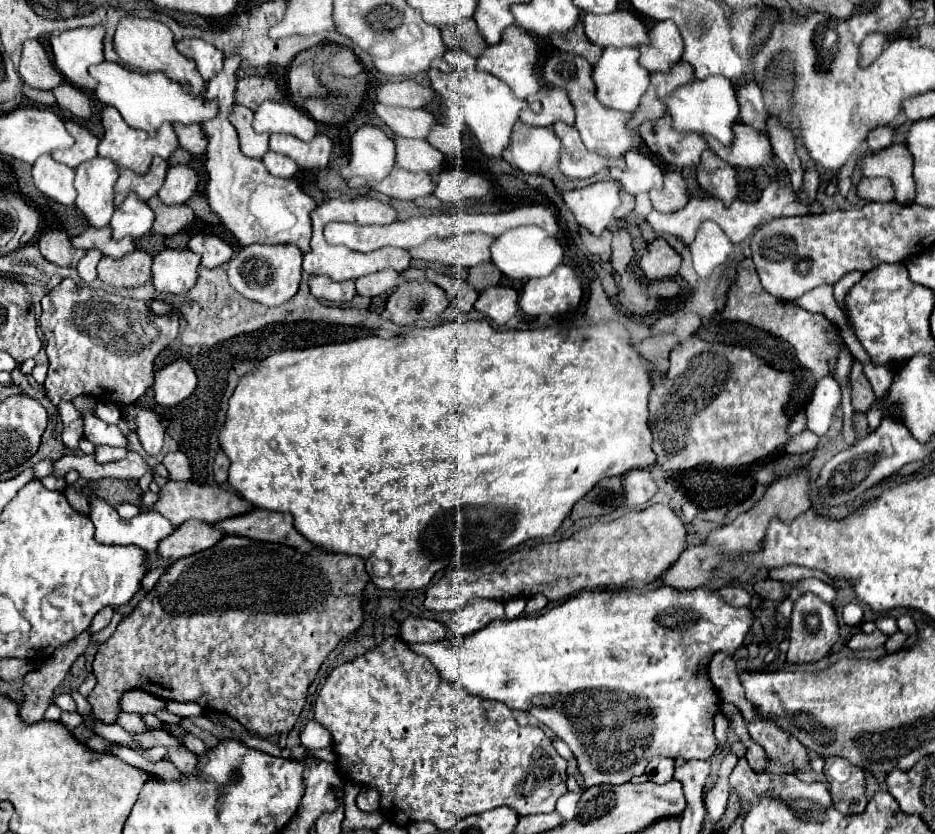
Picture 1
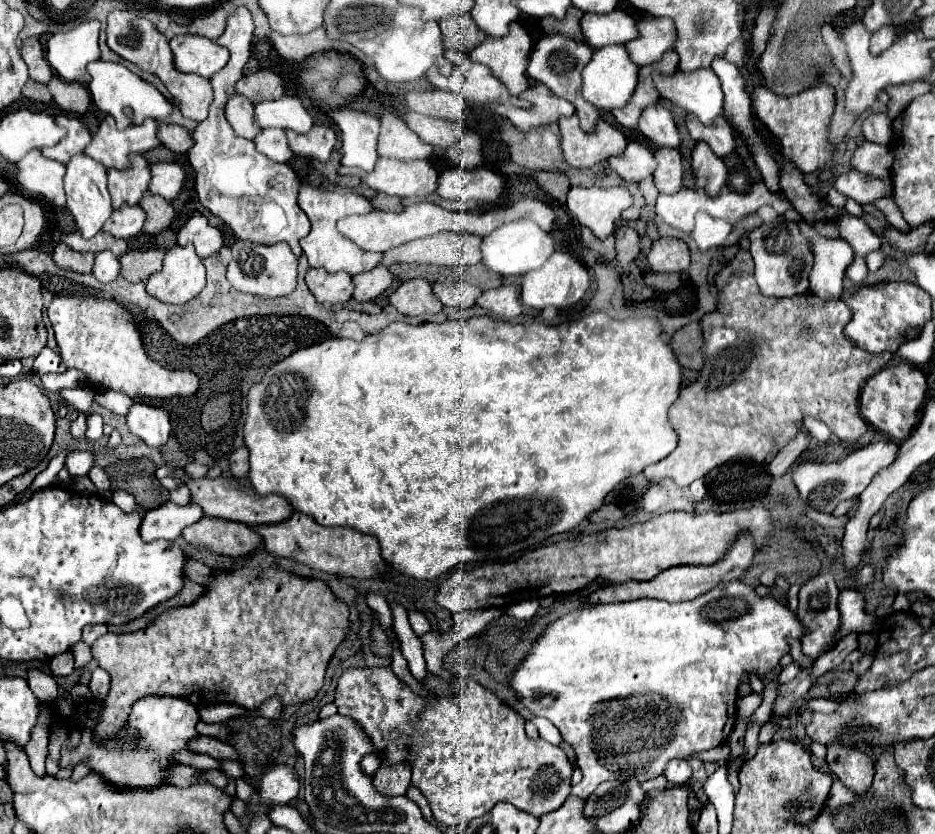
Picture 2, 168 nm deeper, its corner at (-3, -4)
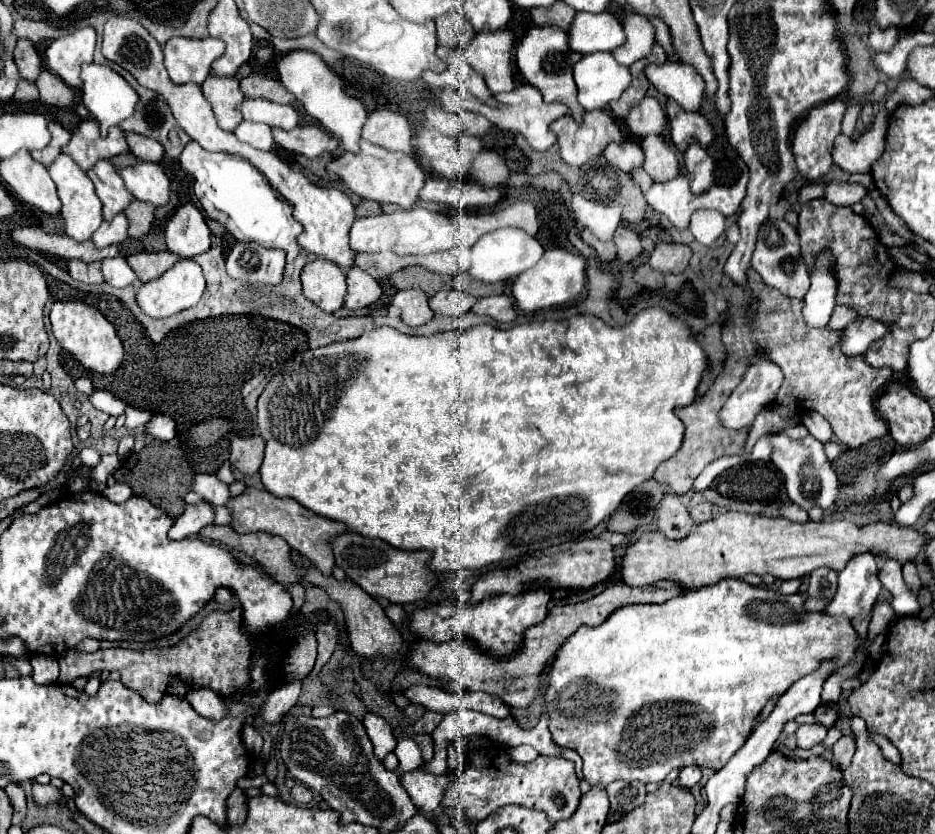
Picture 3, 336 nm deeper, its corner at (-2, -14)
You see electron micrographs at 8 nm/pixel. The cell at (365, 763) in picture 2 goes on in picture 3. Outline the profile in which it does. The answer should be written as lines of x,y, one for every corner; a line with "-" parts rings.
367,714
363,722
365,722
367,736
371,738
371,742
375,746
375,756
379,760
383,760
397,746
397,738
393,736
391,726
383,718
379,718
375,714

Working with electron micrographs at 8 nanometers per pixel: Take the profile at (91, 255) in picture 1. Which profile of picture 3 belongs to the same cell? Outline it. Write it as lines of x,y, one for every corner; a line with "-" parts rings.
123,256
103,260
103,278
107,284
111,284
115,288
125,288
129,284
137,284
137,276
127,266
127,260

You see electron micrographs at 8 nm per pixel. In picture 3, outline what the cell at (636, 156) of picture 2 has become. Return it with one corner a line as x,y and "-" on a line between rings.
625,140
621,144
609,144
603,150
603,156
609,164
617,166
623,172
631,172
633,168
643,164
643,152
641,146
635,140

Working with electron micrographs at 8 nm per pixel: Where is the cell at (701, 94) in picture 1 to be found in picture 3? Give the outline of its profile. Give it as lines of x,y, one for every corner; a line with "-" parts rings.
667,60
665,64
647,64
645,76
667,98
673,98
685,110
697,112
705,98
705,82
693,72
695,68
685,62

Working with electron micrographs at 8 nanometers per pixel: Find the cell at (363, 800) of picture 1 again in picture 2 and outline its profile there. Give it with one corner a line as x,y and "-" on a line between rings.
380,768
376,774
374,774
374,780
372,780
374,788
378,794
382,796
404,796
408,786
410,786
410,770
408,768

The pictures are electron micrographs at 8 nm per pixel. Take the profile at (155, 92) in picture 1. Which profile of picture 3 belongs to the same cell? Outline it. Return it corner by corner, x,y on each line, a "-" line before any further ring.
95,62
83,64
81,66
81,78
83,78
81,102
87,106
87,110
99,122
101,136
105,136
111,126
117,126
121,120
125,120
133,114
133,108
137,104
137,92
113,68
103,66
103,64
95,64

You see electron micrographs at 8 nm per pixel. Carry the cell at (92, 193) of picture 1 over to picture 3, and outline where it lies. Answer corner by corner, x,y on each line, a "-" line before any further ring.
59,154
55,162
49,166
49,174
57,186
59,200
61,200
61,216
65,220
65,234
71,236
77,242
85,242
91,238
91,234
97,230
97,226
103,222
101,218
101,200
95,194
95,186
89,180
87,172
67,154

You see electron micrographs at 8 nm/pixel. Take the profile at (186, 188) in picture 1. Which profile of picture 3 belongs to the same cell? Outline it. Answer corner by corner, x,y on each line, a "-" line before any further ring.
137,162
119,170
127,190
143,202
165,206
169,202
169,178
155,162

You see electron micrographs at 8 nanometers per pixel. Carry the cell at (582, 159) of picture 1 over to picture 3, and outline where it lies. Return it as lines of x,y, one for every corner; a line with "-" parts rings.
605,110
583,114
583,122
575,122
569,114
551,124
561,146
561,158
571,166
583,166
597,158
609,142
623,142
623,134

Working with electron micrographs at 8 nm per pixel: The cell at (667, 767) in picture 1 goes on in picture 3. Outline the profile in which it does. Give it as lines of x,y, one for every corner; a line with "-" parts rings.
685,766
679,774
679,784
693,788
701,780
701,768
699,766

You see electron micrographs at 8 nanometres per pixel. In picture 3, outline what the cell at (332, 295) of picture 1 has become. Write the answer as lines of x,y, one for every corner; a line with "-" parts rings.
313,260
301,272
303,294
325,312
335,312
343,306
347,294
343,270
329,260

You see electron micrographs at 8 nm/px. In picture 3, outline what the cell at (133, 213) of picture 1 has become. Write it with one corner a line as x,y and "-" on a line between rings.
117,214
117,218
113,218
111,222
103,222
95,234
93,234
93,242
97,248
105,248
109,244
119,244
127,238
127,228
129,228
129,222
125,218
125,214

